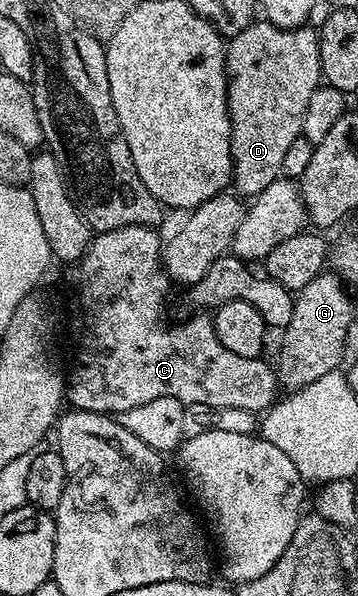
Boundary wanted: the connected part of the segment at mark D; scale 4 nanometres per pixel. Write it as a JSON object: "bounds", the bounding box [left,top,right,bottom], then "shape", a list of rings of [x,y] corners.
{"bounds":[226,21,323,197],"shape":[[[252,21],[240,33],[229,36],[226,44],[226,96],[230,106],[230,140],[234,154],[232,187],[239,196],[255,197],[282,175],[284,157],[292,141],[303,138],[304,113],[308,101],[323,82],[317,30],[310,25],[277,27]]]}

